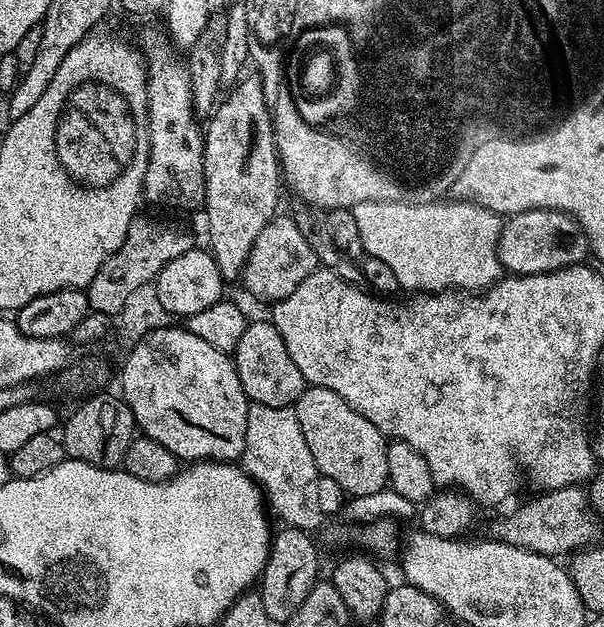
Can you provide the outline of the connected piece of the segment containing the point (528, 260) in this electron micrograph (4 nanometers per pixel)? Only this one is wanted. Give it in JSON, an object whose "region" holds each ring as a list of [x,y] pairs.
{"region":[[[529,209],[511,213],[503,220],[498,240],[498,261],[507,274],[519,277],[540,275],[583,264],[586,257],[586,235],[568,213],[561,213],[559,209]]]}

